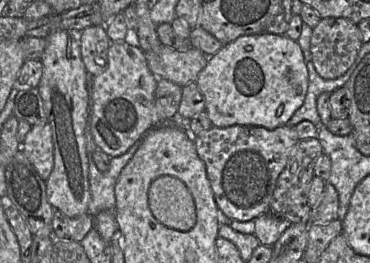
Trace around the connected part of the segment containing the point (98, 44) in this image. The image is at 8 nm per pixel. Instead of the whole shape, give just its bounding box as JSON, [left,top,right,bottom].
[80,26,110,77]

